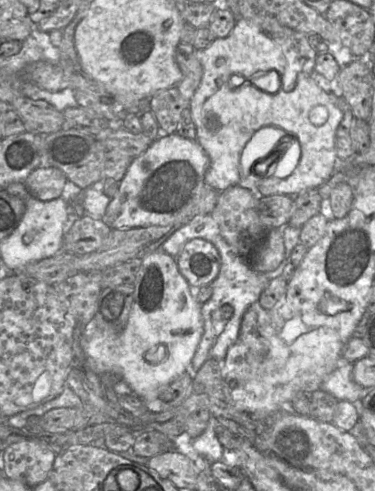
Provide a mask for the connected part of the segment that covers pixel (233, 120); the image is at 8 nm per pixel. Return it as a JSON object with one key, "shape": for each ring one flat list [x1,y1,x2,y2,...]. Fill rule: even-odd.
{"shape":[[239,18,225,38,216,38,205,49,195,50,195,55,203,68,201,82,189,101,189,109,196,126,196,140,209,157,209,167,206,172,206,185,218,192,240,183,240,155,254,133,262,127,274,126,284,130,290,138,295,138,301,149,299,163,293,173,284,179,270,179,260,183,256,189,259,196,289,195,295,197,299,193,312,188,319,188,327,182,335,170,339,159,335,149,336,130,343,119,343,112,338,107,338,99,333,93,321,89,311,77,311,74,297,72,289,66,278,44,254,22],[275,70,281,77,281,89,275,94,266,93,253,84,251,79,257,78,268,71],[321,105,327,108,327,121,321,126,314,126,309,120,310,110]]}

